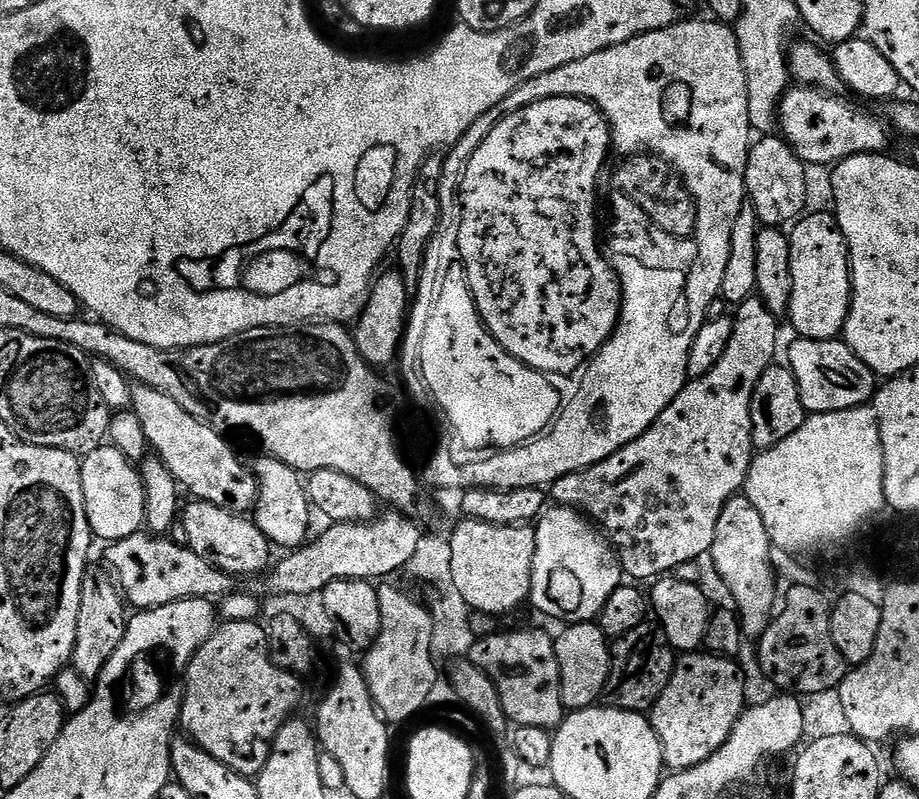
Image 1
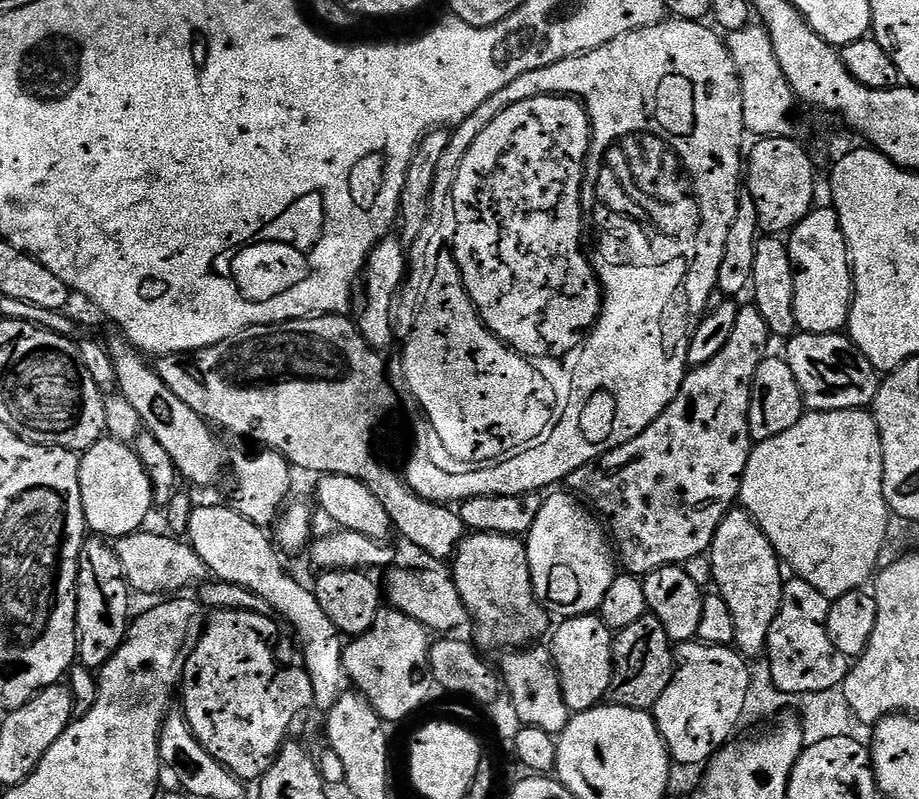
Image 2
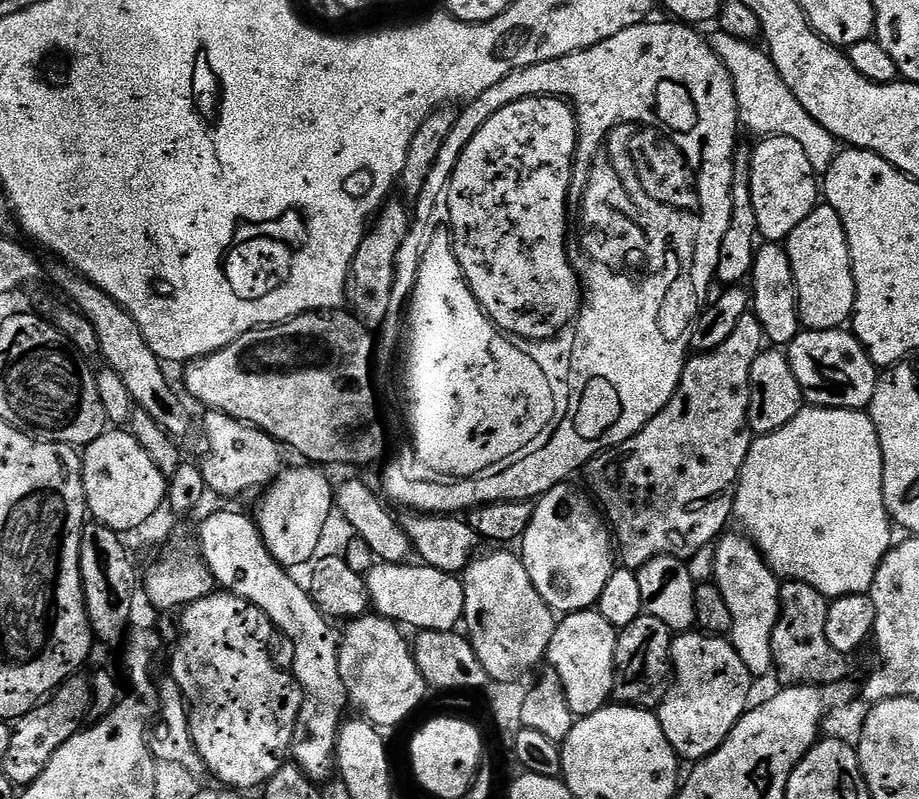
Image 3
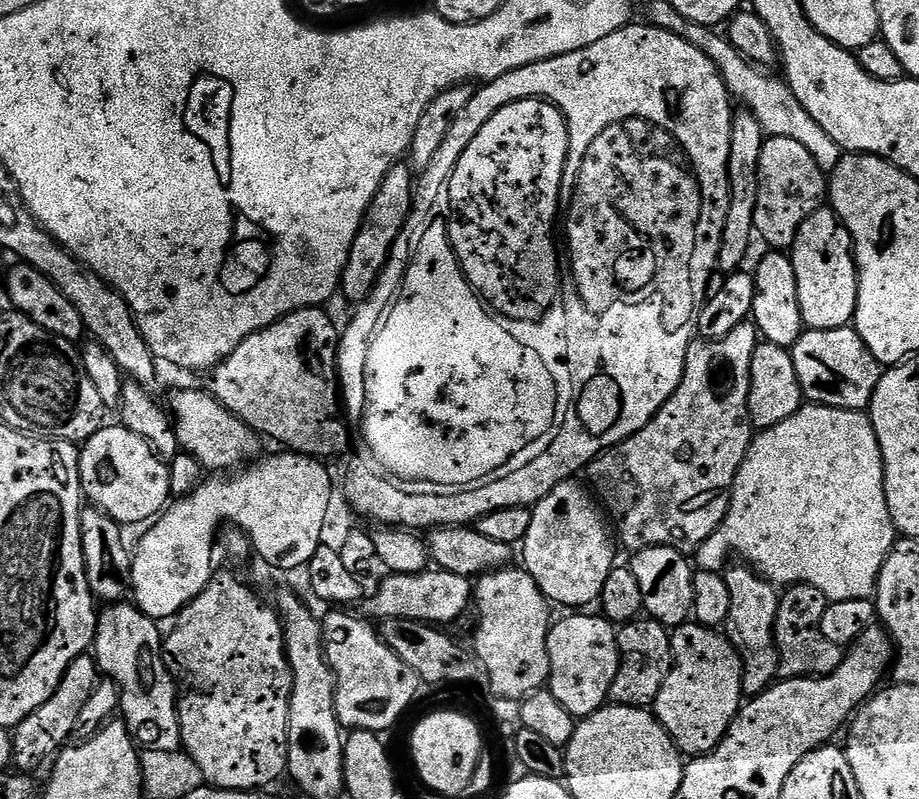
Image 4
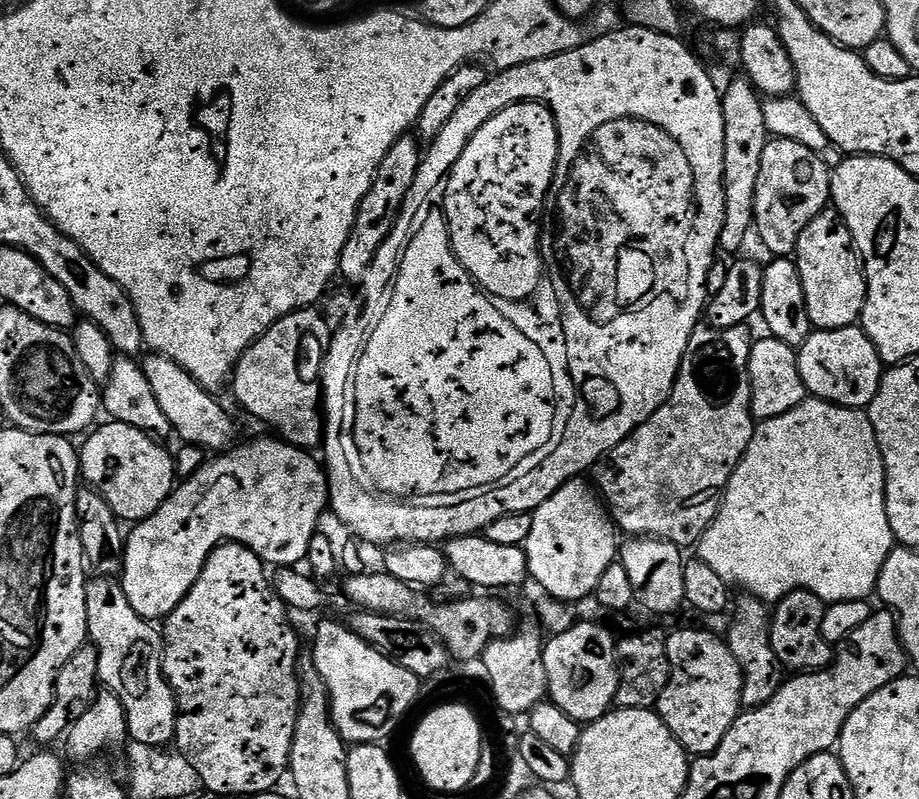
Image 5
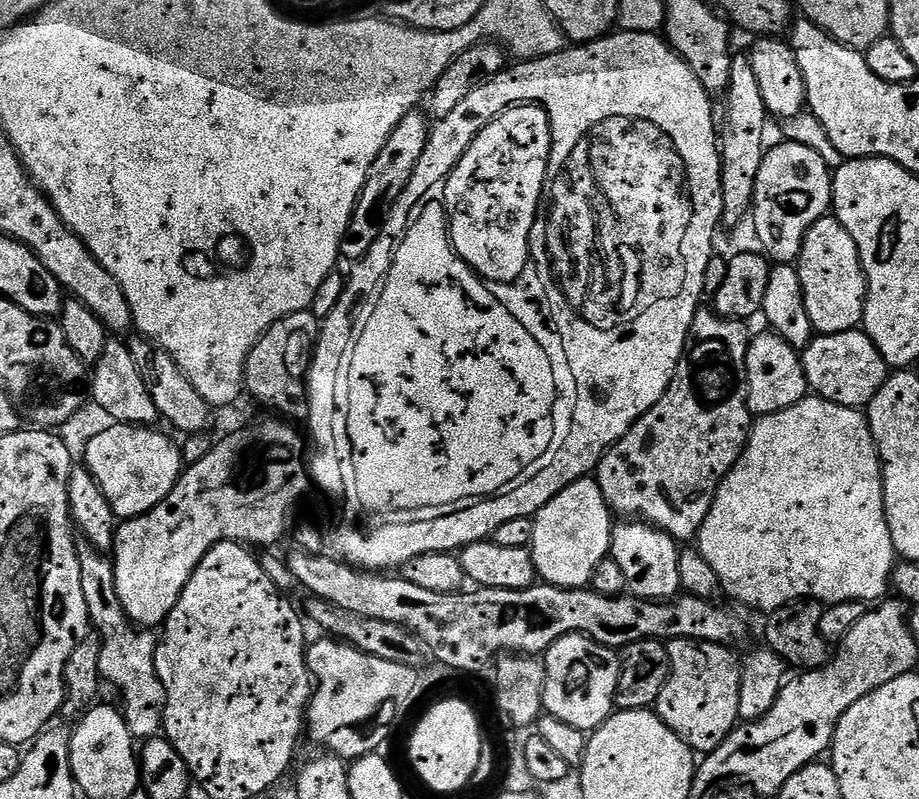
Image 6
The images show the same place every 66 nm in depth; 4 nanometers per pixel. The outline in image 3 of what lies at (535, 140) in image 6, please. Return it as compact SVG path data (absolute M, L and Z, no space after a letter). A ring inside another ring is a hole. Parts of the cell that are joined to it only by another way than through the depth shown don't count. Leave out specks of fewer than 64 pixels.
M532 96L529 100L519 100L494 114L474 138L470 138L466 150L458 158L454 174L448 172L448 184L444 184L444 220L443 231L447 244L453 247L455 257L458 262L462 262L462 270L466 273L466 278L470 279L479 291L480 299L484 304L488 304L489 311L493 315L499 314L499 321L506 322L513 331L535 336L546 336L555 328L560 328L564 320L569 321L574 314L578 314L582 307L582 289L580 277L577 276L572 261L568 258L570 247L570 225L568 223L568 205L570 203L570 193L574 188L574 172L572 176L572 163L576 160L576 140L578 141L578 125L576 114L571 104L550 96Z

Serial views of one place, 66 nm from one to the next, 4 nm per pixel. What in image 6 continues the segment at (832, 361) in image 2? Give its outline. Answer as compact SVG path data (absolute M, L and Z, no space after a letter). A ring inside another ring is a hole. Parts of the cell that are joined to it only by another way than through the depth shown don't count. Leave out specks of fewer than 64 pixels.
M863 330L817 335L803 349L802 359L809 389L823 400L847 408L867 409L890 375L889 364Z

